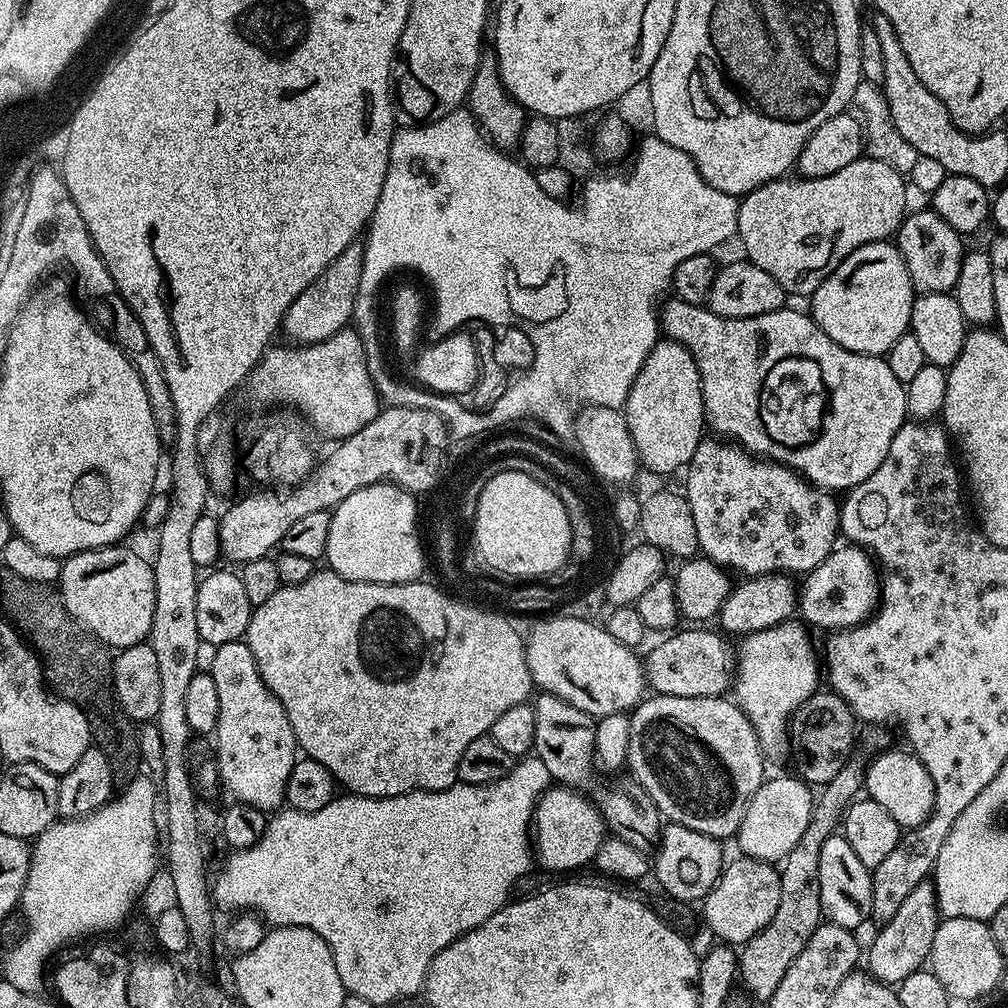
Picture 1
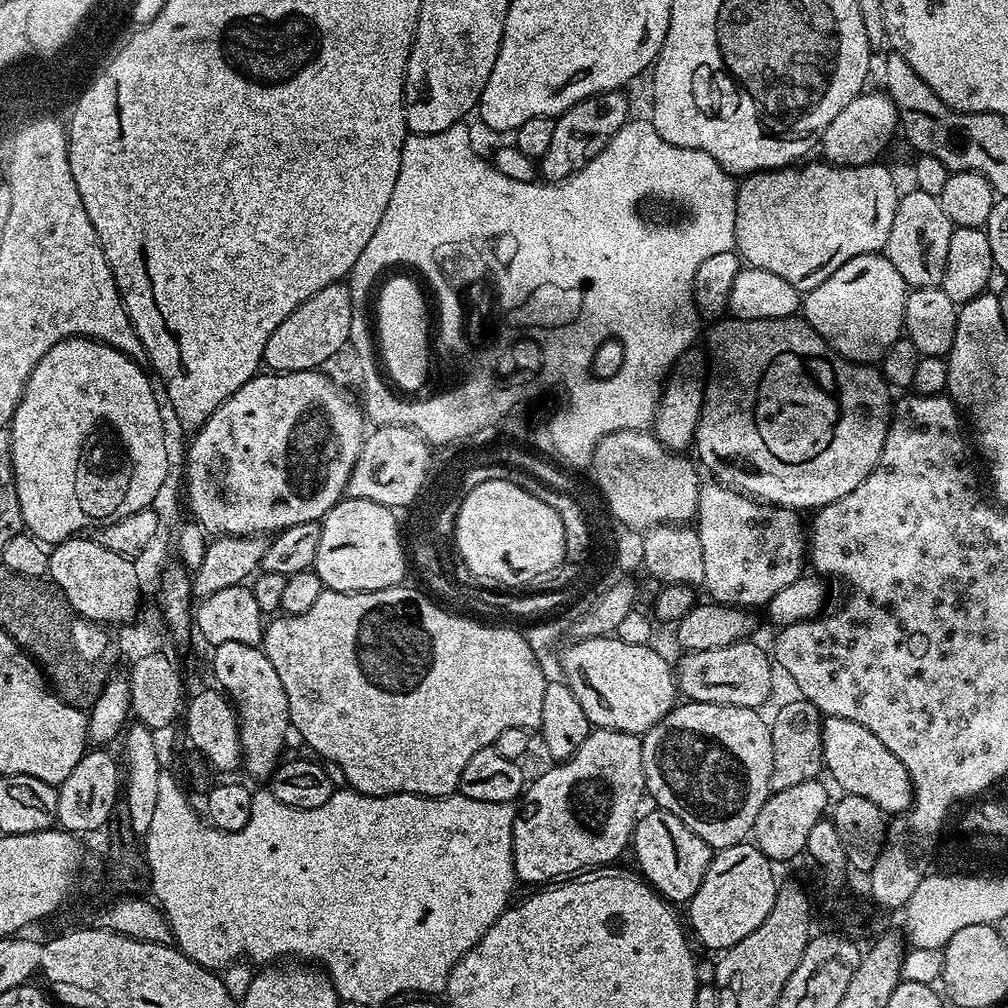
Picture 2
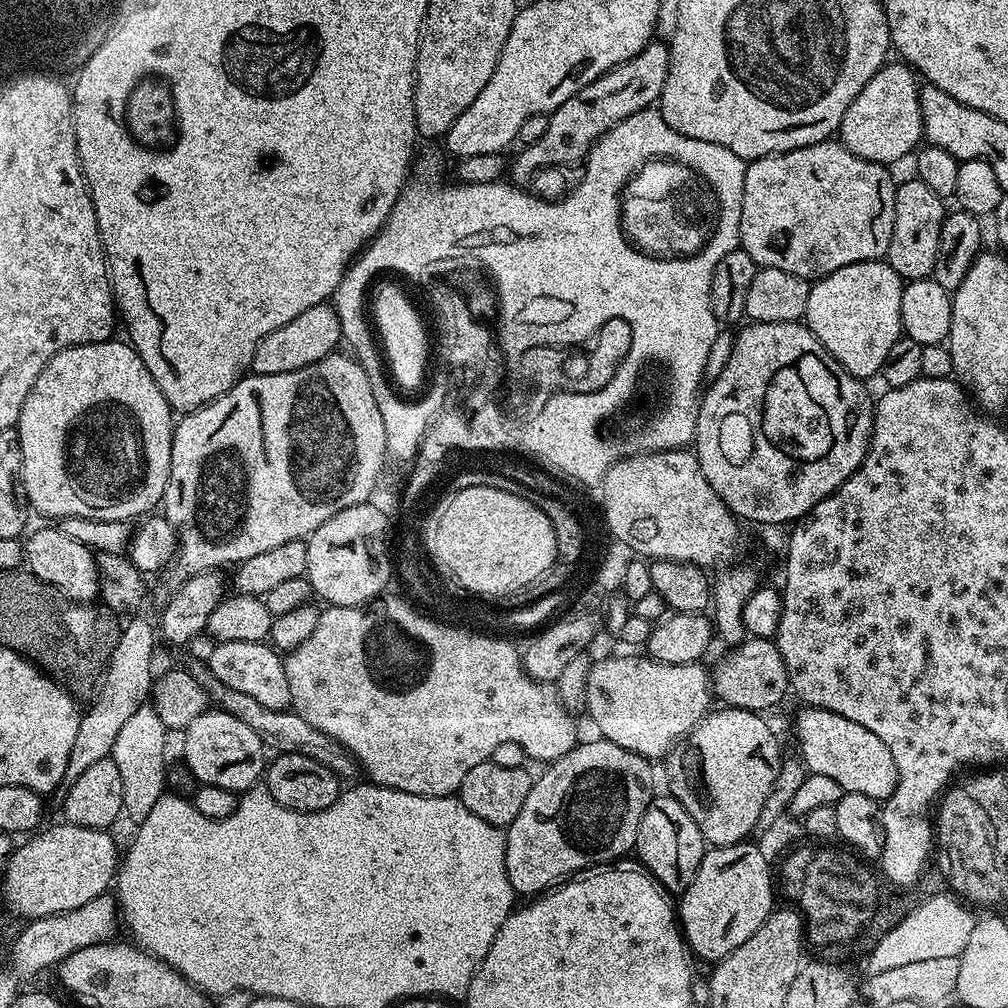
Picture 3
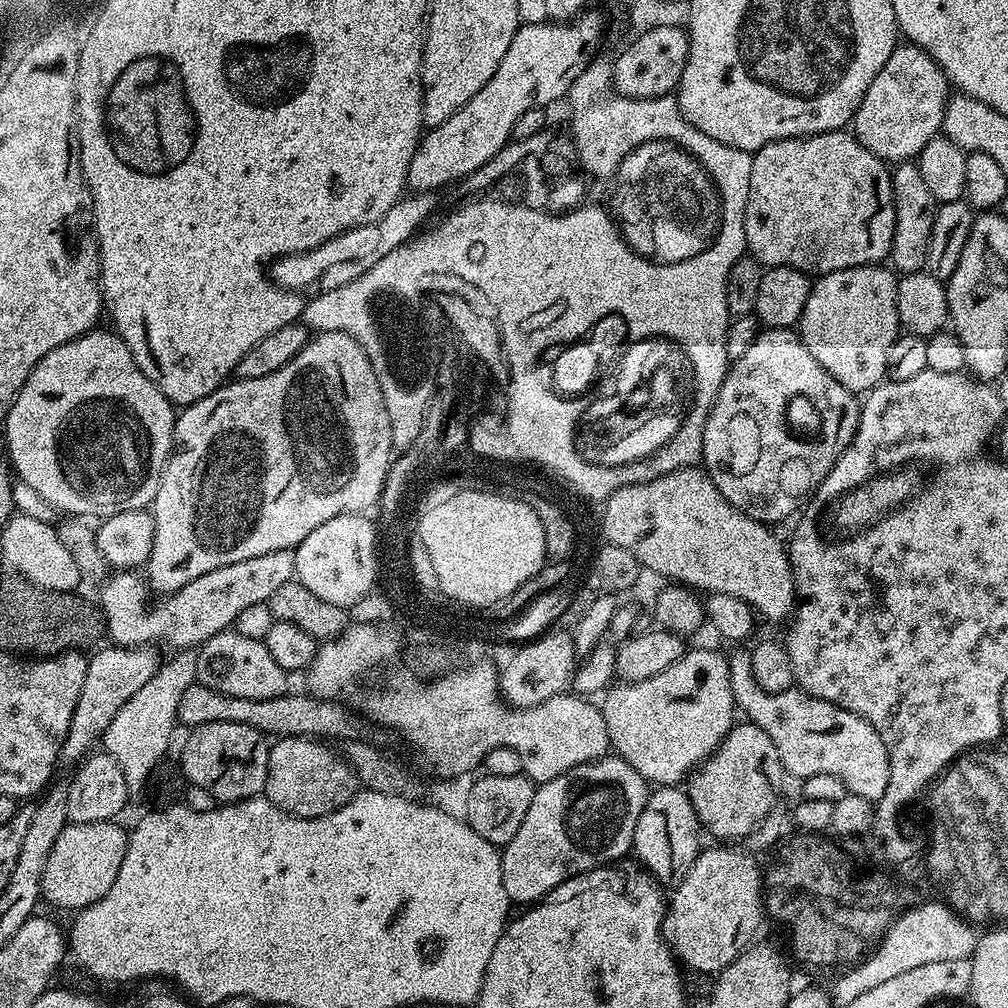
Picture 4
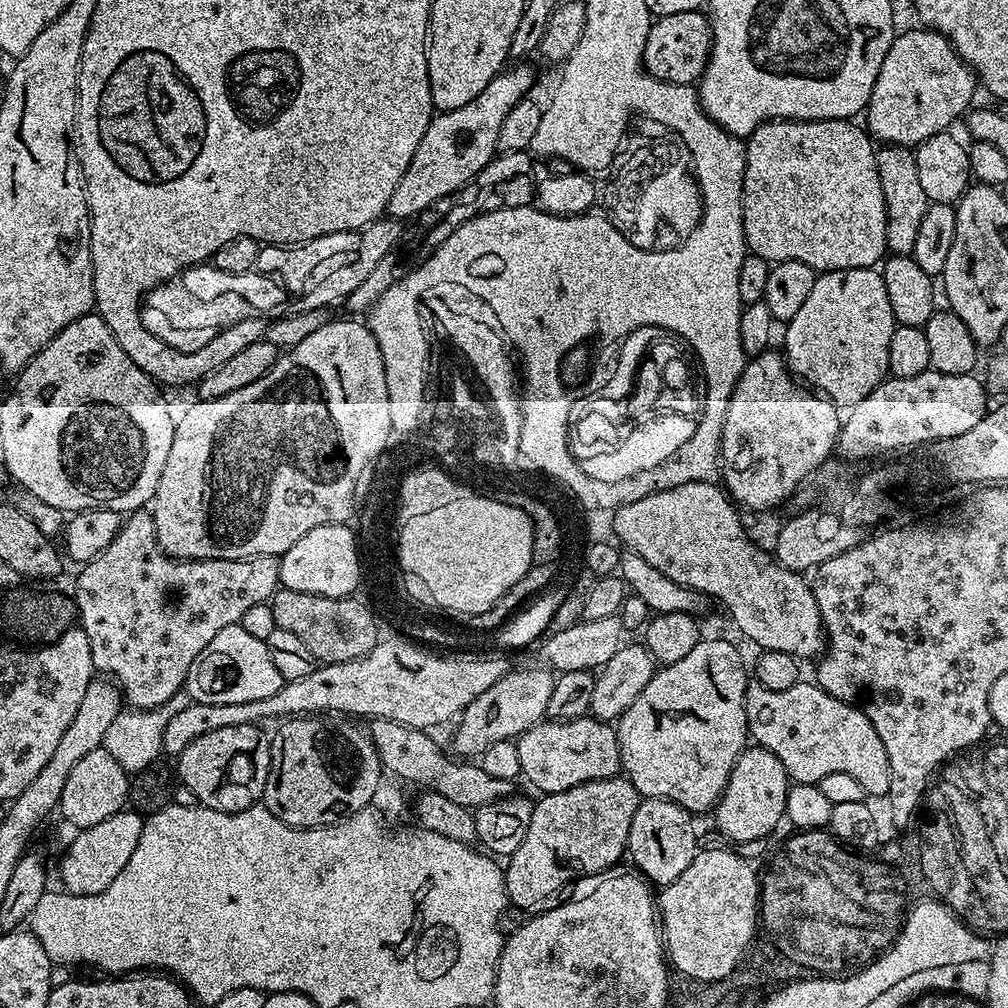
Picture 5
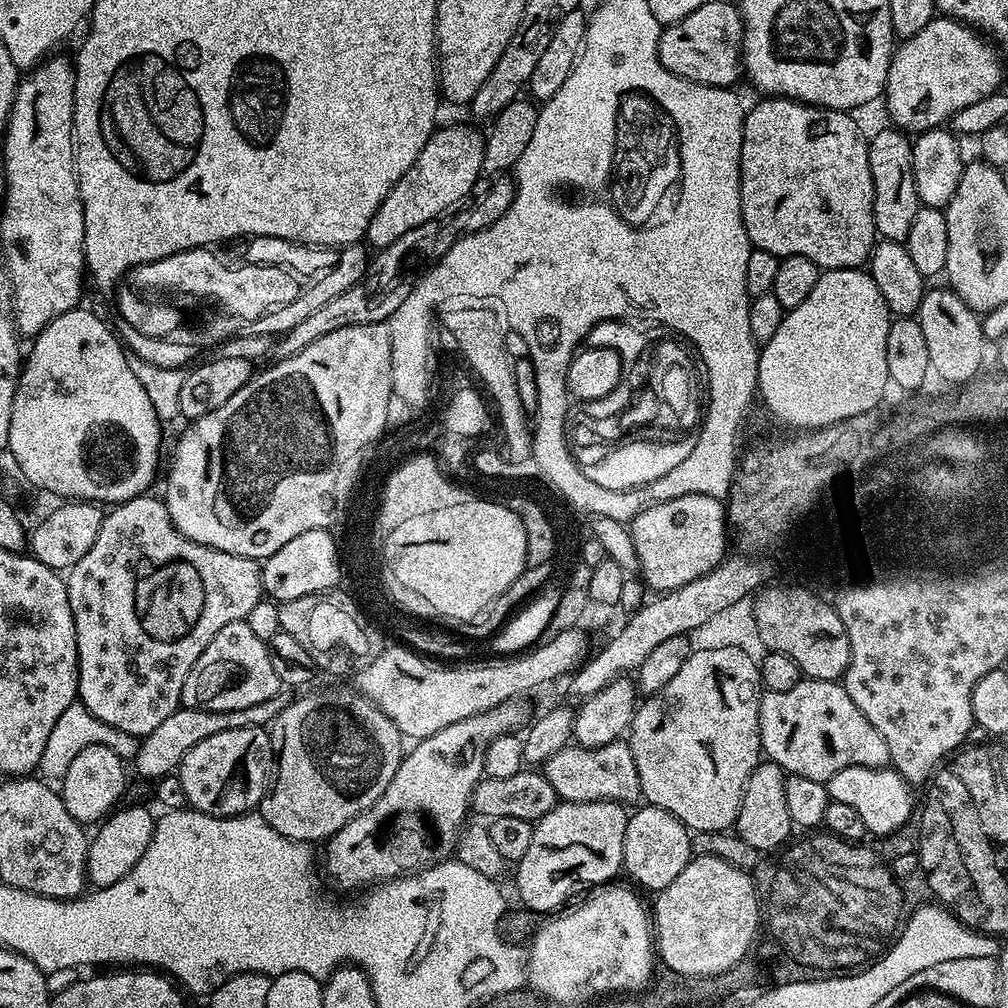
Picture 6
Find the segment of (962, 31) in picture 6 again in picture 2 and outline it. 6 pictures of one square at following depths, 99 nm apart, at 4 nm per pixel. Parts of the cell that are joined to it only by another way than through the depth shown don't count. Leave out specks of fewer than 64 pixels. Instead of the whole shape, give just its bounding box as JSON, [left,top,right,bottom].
[818,90,900,168]

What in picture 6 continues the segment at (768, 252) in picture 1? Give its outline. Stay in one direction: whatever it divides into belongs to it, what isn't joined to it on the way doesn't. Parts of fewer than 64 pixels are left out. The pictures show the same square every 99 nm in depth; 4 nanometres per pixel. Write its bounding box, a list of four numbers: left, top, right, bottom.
[740,96,878,270]

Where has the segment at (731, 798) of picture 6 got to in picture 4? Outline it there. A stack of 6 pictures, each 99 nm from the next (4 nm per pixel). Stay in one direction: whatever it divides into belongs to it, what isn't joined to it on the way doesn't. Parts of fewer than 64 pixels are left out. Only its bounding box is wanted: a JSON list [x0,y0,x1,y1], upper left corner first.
[602,648,738,786]

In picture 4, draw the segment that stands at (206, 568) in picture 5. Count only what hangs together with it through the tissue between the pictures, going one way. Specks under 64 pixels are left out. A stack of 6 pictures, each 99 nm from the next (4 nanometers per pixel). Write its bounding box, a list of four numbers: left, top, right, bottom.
[98,548,296,650]

